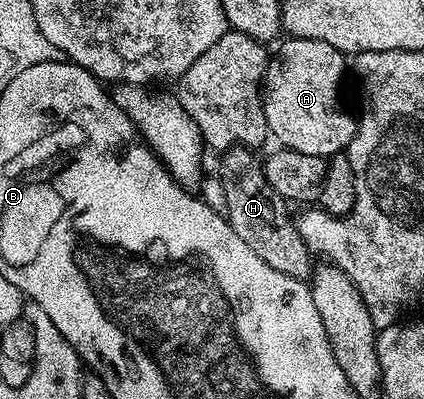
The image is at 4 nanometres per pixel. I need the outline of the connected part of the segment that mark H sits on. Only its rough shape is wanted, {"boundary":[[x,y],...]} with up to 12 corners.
{"boundary":[[232,147],[218,174],[232,231],[270,269],[307,280],[314,256],[261,156]]}

